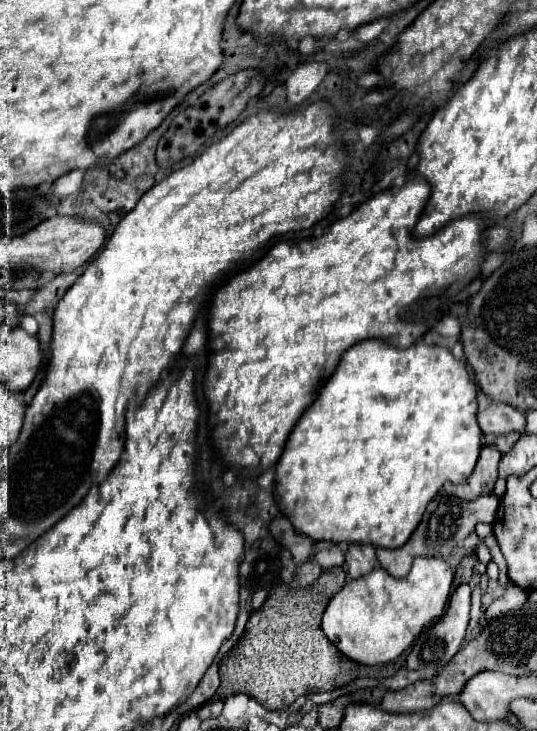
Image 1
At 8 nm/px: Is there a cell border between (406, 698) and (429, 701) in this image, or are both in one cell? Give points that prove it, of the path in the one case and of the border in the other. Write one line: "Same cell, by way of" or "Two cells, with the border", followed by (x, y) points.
Same cell, by way of (418, 701)

